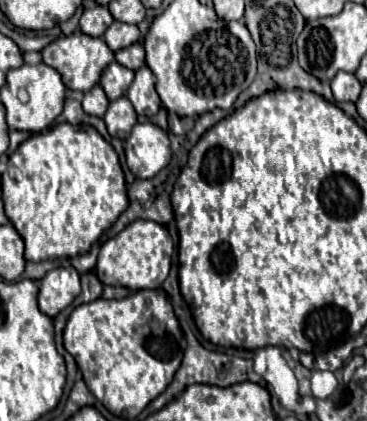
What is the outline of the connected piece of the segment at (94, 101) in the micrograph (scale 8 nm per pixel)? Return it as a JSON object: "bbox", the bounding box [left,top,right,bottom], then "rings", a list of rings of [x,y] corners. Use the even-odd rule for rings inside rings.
{"bbox":[82,86,108,116],"rings":[[[94,86],[92,90],[84,92],[84,100],[82,100],[82,108],[86,114],[92,114],[92,116],[104,116],[106,108],[108,108],[108,98],[102,90],[102,86]]]}

